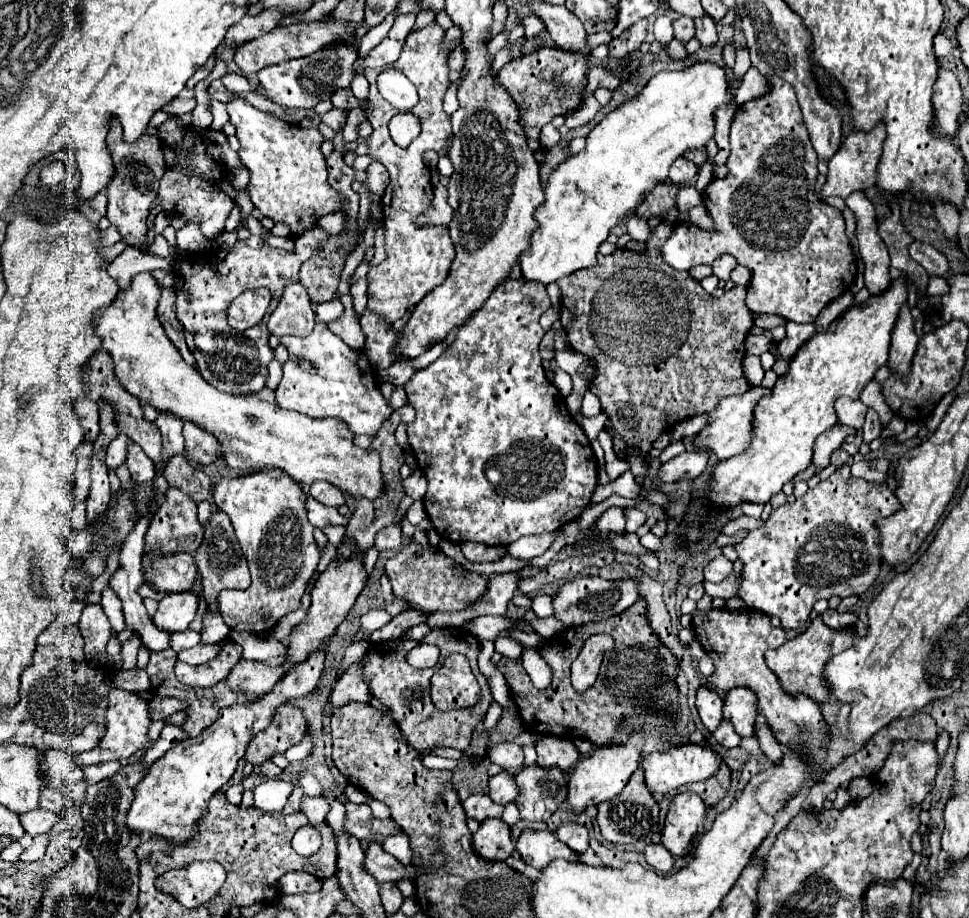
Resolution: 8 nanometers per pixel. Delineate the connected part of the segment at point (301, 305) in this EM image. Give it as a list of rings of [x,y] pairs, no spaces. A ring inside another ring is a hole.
[[[296,283],[284,289],[276,311],[268,319],[268,329],[276,337],[294,335],[308,337],[314,329],[314,309],[310,305],[306,289]]]

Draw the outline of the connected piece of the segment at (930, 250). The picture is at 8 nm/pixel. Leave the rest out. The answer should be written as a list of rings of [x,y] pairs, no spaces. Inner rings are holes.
[[[912,241],[910,257],[914,261],[918,261],[928,271],[928,275],[936,275],[936,277],[948,277],[950,275],[950,265],[948,265],[946,255],[936,251],[930,243]]]

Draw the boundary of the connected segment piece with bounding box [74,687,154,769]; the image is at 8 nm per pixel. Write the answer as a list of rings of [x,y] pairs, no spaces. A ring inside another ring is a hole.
[[[112,689],[108,693],[108,707],[106,707],[106,729],[104,729],[104,737],[100,739],[100,743],[92,749],[92,751],[84,751],[84,753],[74,753],[76,765],[82,769],[86,765],[98,765],[104,761],[120,761],[120,759],[130,759],[132,755],[136,755],[142,749],[150,749],[154,745],[154,741],[148,737],[148,727],[152,725],[152,717],[148,711],[148,703],[146,699],[142,699],[136,693],[124,691],[124,689]]]

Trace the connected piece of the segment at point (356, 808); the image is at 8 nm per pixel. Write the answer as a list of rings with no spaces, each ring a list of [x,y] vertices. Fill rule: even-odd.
[[[346,803],[348,811],[348,831],[362,839],[384,839],[388,835],[396,835],[402,829],[392,821],[392,819],[376,819],[366,803],[356,805],[356,803]]]

